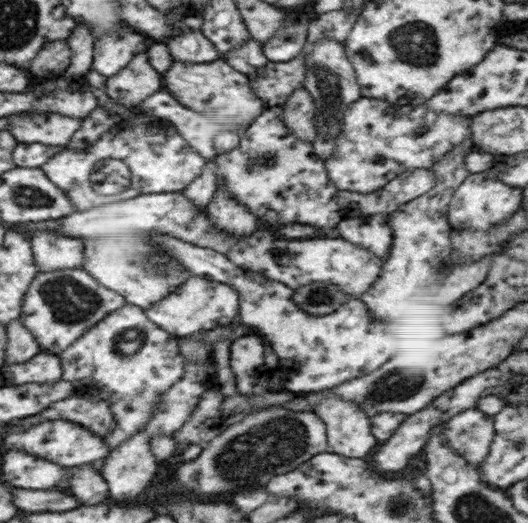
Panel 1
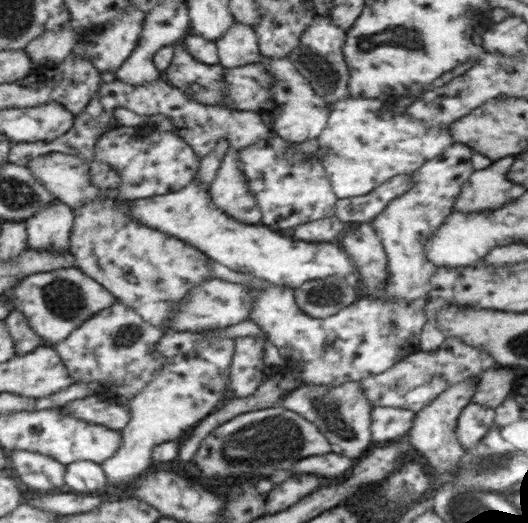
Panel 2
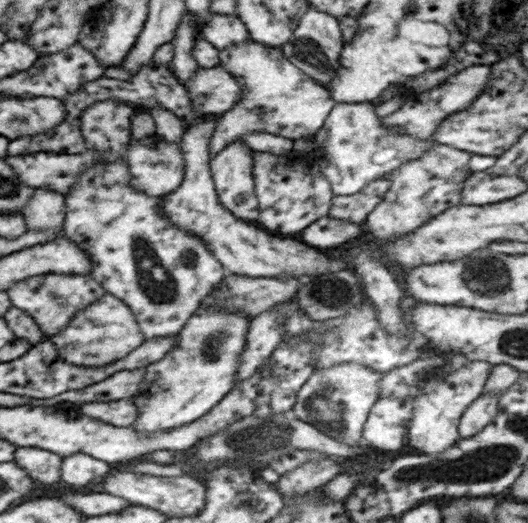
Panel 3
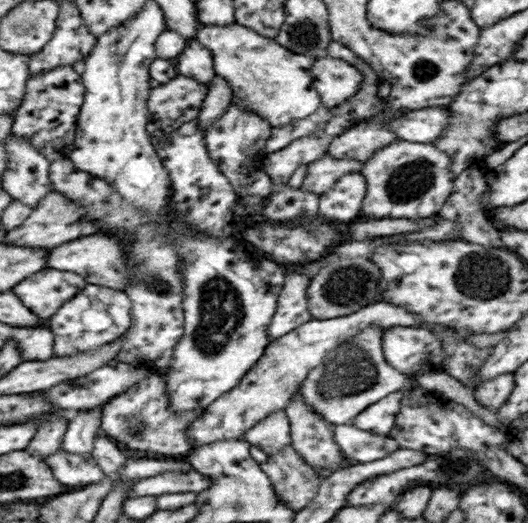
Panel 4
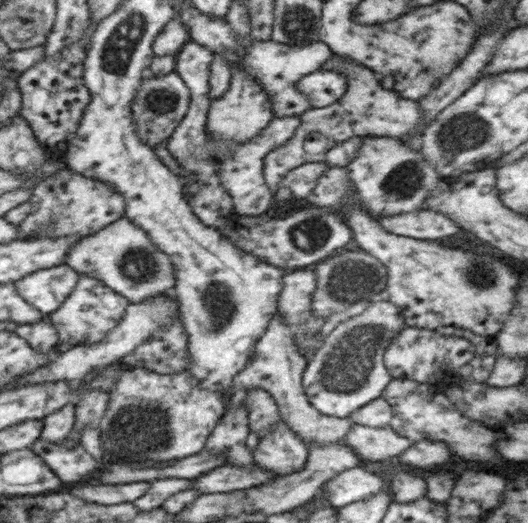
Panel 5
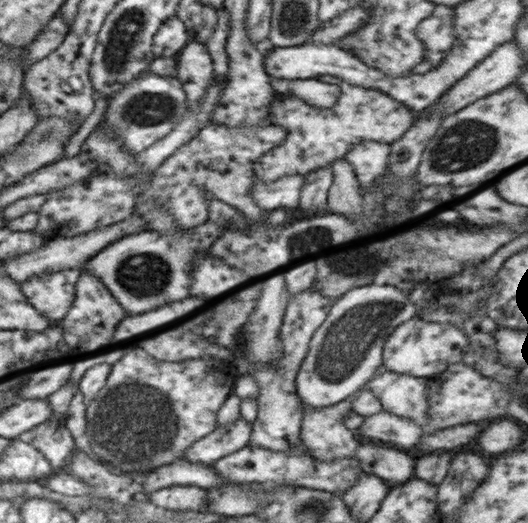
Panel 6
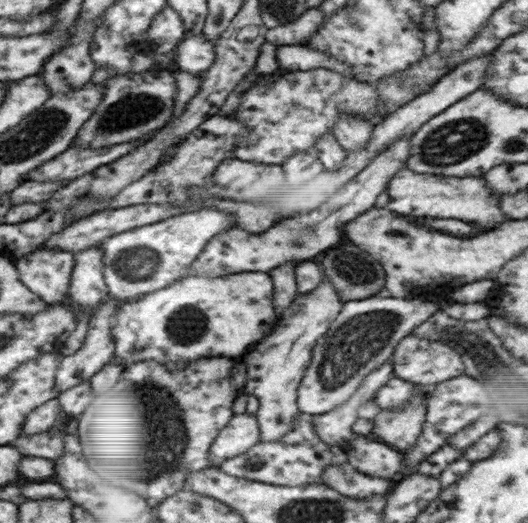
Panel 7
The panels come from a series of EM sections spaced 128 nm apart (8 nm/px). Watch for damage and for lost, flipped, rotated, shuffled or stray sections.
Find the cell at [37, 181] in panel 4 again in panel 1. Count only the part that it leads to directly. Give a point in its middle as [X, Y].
[54, 253]

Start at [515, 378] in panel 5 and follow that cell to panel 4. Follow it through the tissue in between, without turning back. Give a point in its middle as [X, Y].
[493, 394]

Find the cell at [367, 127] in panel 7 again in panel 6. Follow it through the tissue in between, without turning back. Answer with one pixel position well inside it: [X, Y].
[370, 160]

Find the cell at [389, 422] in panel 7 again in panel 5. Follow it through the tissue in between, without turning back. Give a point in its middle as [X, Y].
[374, 445]

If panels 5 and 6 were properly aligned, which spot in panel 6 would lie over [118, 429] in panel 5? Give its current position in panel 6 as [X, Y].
[114, 419]

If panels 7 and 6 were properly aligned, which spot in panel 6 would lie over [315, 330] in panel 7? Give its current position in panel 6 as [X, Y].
[311, 320]

